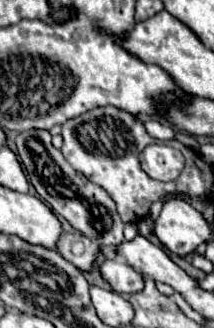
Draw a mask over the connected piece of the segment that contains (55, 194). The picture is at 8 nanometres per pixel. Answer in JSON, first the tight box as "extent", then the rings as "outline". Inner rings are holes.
{"extent":[16,130,124,246],"outline":[[[26,130],[16,136],[16,146],[18,146],[18,156],[26,168],[26,174],[40,194],[40,198],[52,206],[52,210],[60,216],[64,216],[70,226],[78,232],[82,232],[88,238],[98,240],[102,246],[106,244],[120,244],[124,240],[122,230],[124,222],[120,220],[116,212],[114,200],[108,196],[106,190],[100,186],[92,184],[84,174],[78,174],[62,156],[58,148],[52,146],[50,142],[50,132],[48,130]]]}

